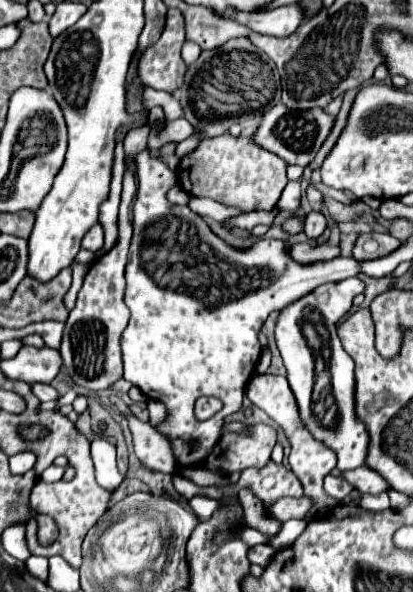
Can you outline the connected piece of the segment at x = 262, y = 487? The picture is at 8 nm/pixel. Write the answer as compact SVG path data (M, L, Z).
M269 461L261 469L245 469L237 487L251 487L263 503L273 503L279 497L301 497L303 487L299 479L281 463Z

